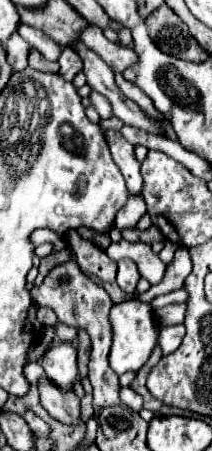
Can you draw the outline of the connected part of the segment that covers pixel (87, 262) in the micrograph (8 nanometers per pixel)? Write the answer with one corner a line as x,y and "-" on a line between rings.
69,230
65,234
69,246
73,248
73,252
77,254
77,264
79,268
89,276
93,278
95,282
99,282
111,296
111,300
117,304
117,302
123,302
123,300
129,300
133,298
131,296
123,296
119,292
119,286
115,282
115,262
105,254
105,250
101,250
97,244
93,244
91,240
85,240
77,234
77,230

